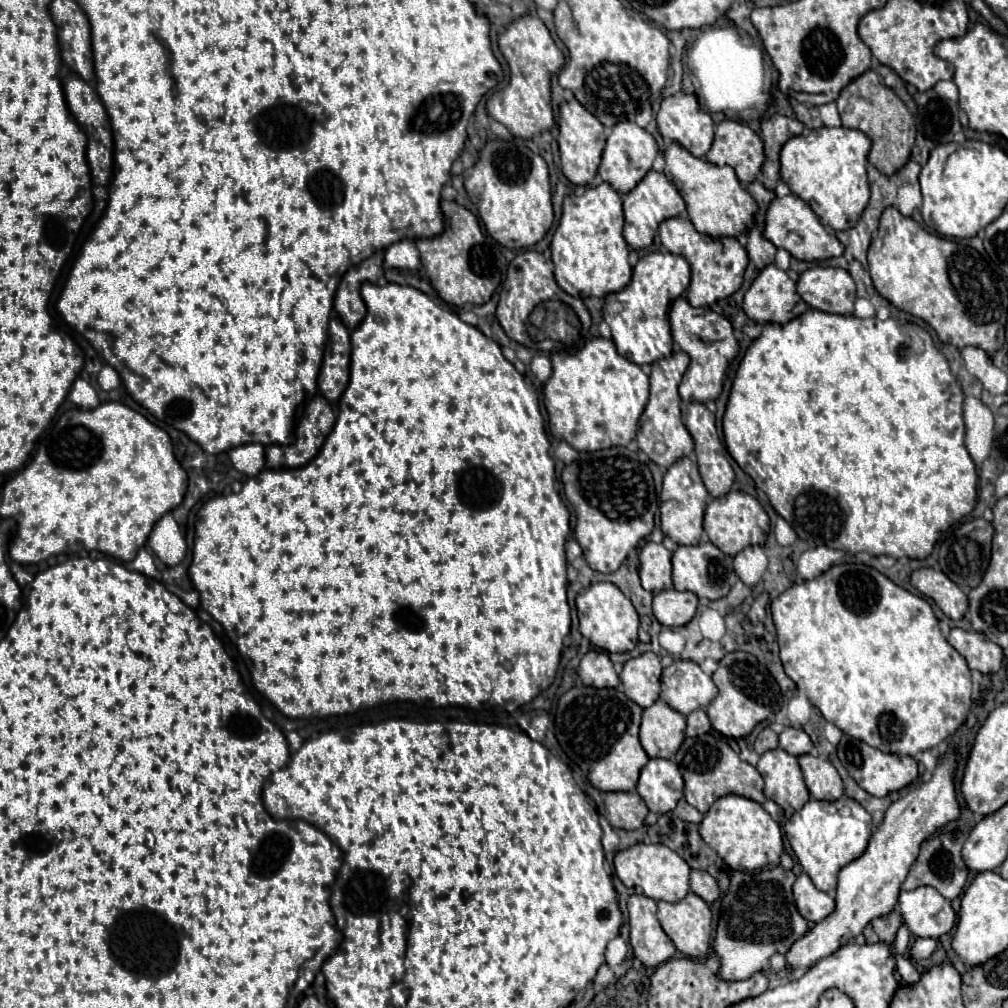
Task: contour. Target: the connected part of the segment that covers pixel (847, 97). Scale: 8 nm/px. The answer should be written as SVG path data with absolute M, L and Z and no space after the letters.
M880 68L868 70L856 80L852 80L852 84L848 84L840 92L836 106L840 112L842 124L846 128L860 130L872 140L872 150L868 156L870 164L878 168L884 176L892 176L908 162L912 154L914 138L916 138L916 122L914 122L914 114L896 96L896 92L884 84L884 76L878 70Z

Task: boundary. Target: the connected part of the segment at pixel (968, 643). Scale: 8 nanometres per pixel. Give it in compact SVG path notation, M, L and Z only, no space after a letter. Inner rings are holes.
M954 628L948 636L948 644L966 658L972 670L978 670L982 674L994 674L1002 666L1004 660L1002 648L980 632L966 632Z

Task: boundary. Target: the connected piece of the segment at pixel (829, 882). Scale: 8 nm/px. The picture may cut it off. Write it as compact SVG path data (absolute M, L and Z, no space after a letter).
M848 798L842 800L842 804L850 808L850 814L842 814L830 802L810 800L784 826L786 838L802 870L812 878L816 888L820 888L822 892L832 892L836 888L836 874L840 872L840 868L858 858L872 836L872 816L856 800Z

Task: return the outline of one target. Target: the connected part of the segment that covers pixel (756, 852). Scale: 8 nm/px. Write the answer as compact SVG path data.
M736 794L722 796L710 806L704 820L700 822L700 836L710 848L716 850L716 854L725 864L732 870L742 872L774 868L780 864L780 856L784 852L780 824L774 822L758 802L752 802Z

